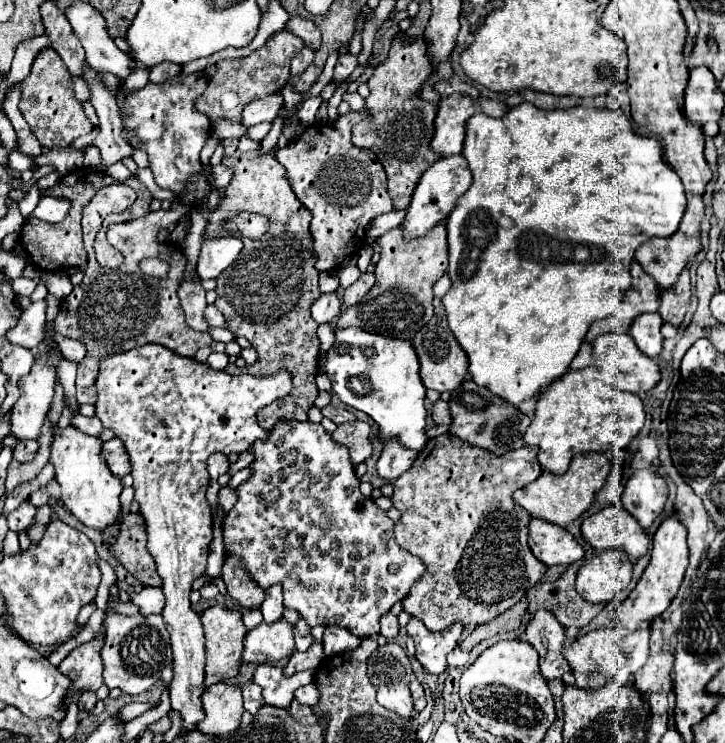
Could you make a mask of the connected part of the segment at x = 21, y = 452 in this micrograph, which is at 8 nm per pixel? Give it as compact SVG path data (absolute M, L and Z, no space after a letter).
M18 439L18 443L16 443L16 447L14 447L14 457L16 457L16 461L32 461L34 459L34 455L36 455L36 451L38 451L38 441L34 441L34 439L28 439L28 441L22 441L22 439Z

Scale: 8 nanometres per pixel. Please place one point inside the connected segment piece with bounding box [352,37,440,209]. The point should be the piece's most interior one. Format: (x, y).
(401, 141)

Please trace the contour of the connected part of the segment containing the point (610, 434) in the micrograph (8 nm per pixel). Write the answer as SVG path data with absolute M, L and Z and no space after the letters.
M592 367L568 371L554 381L538 399L536 415L524 433L526 443L538 445L540 465L556 475L568 471L576 453L606 453L608 449L626 449L644 427L644 405L638 395L622 393L604 385Z

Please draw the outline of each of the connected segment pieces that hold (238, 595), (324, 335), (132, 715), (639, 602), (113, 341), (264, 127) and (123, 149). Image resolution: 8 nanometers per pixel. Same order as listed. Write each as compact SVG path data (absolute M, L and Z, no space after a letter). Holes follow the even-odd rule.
M226 555L222 567L222 579L228 587L228 595L236 599L244 609L258 609L264 601L264 591L246 575L246 569L234 555Z
M330 325L318 327L318 341L320 341L320 353L326 353L326 349L334 343L334 331L330 329Z
M128 703L118 711L118 719L120 719L120 723L128 723L152 707L156 707L156 705L154 703Z
M672 515L664 519L664 523L658 527L654 541L652 541L652 559L642 573L638 585L634 591L628 595L626 601L622 601L618 609L618 623L628 629L628 631L638 631L646 629L652 619L662 615L672 599L676 597L680 583L684 579L684 571L688 565L688 547L686 547L686 527Z
M172 211L150 213L148 219L138 219L136 225L112 227L108 231L108 243L116 247L124 255L122 267L104 269L98 265L94 249L88 251L88 263L84 269L84 279L80 285L72 289L72 293L62 301L60 313L56 317L56 331L64 337L78 339L86 345L88 353L78 363L76 377L76 399L78 403L94 403L96 401L96 375L98 365L106 355L114 355L118 351L130 351L134 347L146 343L158 343L182 357L194 357L200 347L210 347L212 335L194 331L184 321L184 311L178 299L178 287L182 283L182 273L186 267L186 257L176 243L160 243L158 229L168 227L168 223L176 223L180 217L172 215ZM144 257L158 257L170 265L166 279L148 277L140 271L140 261Z
M260 123L260 125L254 125L254 127L248 129L248 137L250 137L250 139L256 139L256 141L262 141L262 139L270 133L272 125L274 125L274 123Z
M86 67L84 71L86 85L92 93L92 105L98 113L100 119L100 133L96 139L90 143L100 149L102 155L102 165L110 167L116 161L122 161L124 157L132 157L132 147L124 141L124 127L122 127L122 117L118 111L118 105L110 91L100 83L98 73L94 73L92 67Z

